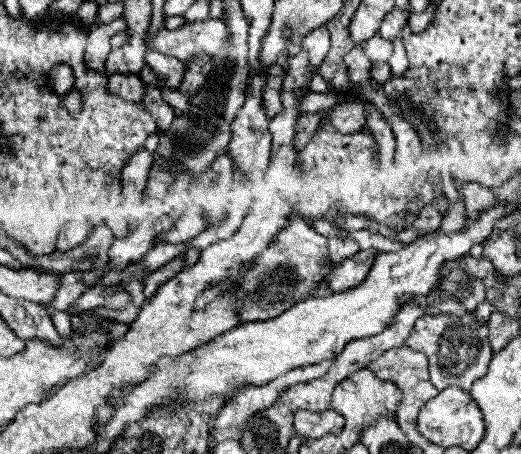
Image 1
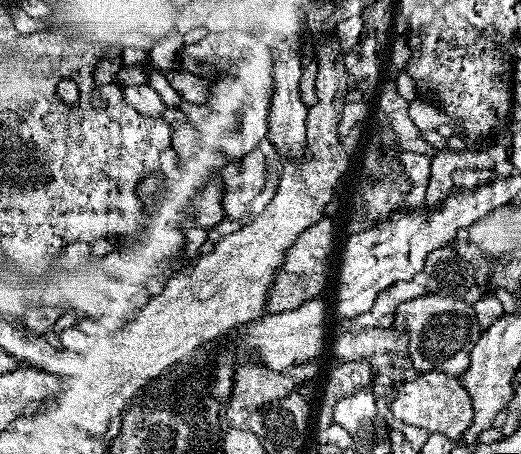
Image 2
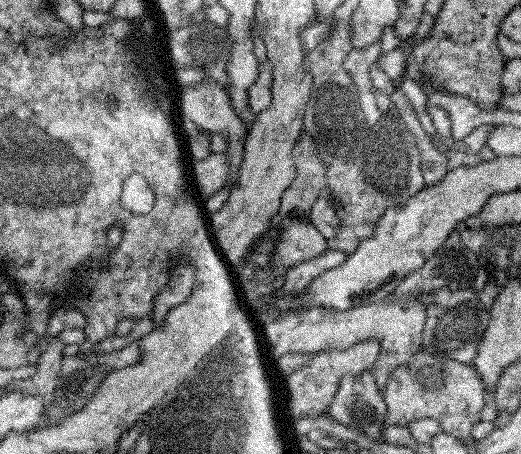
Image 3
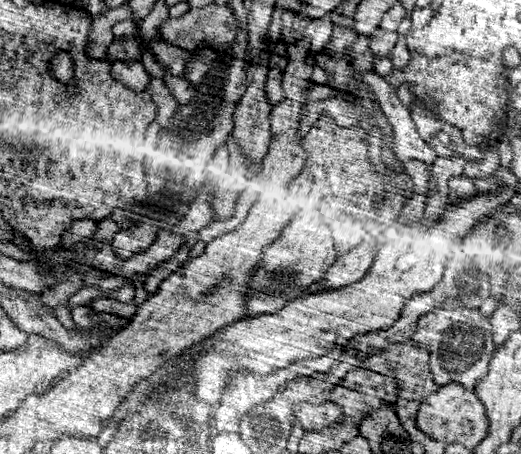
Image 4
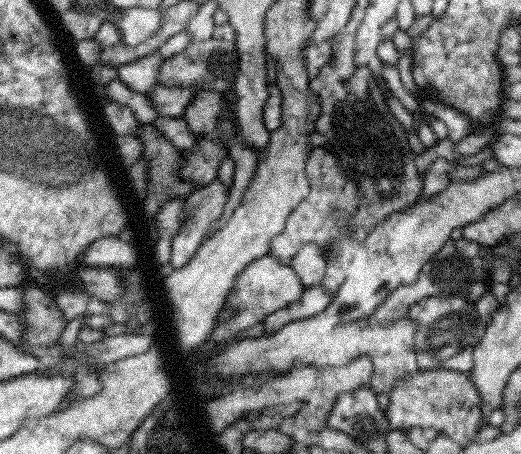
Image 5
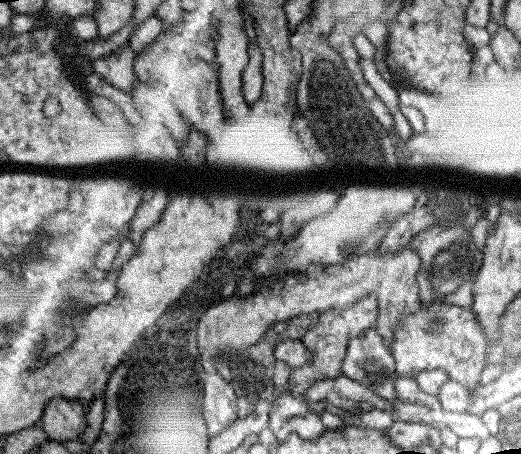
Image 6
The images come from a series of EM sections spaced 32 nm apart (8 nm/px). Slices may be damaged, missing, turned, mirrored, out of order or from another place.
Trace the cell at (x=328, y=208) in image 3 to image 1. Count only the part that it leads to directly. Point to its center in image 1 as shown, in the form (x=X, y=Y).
(x=340, y=247)

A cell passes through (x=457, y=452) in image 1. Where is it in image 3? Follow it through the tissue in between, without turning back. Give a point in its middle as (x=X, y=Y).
(x=445, y=448)

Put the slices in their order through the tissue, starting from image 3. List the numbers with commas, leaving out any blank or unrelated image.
3, 6, 5, 2, 4, 1

